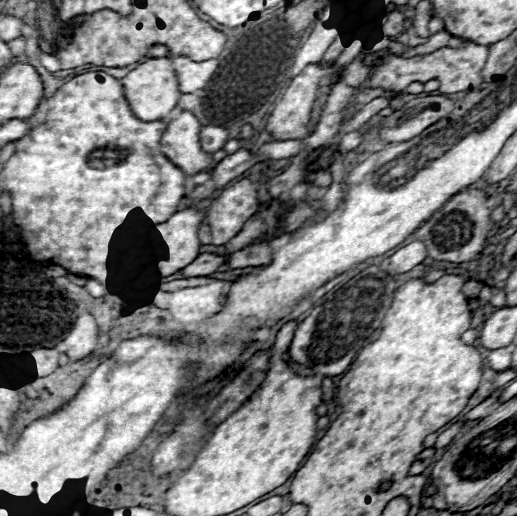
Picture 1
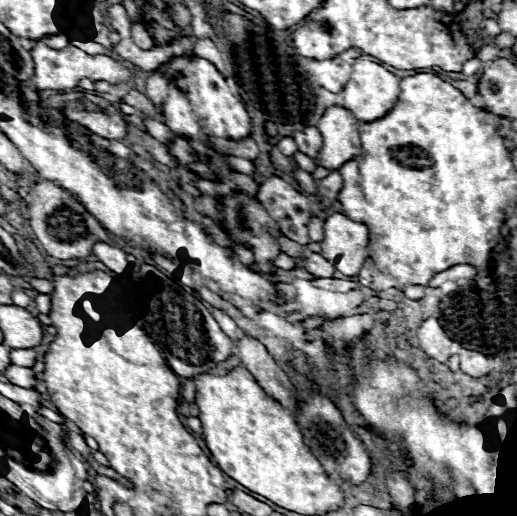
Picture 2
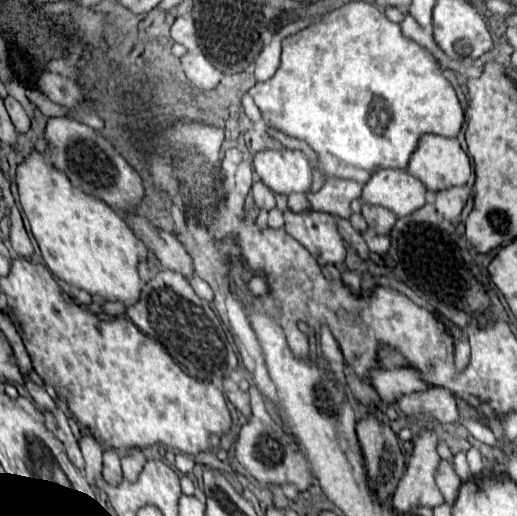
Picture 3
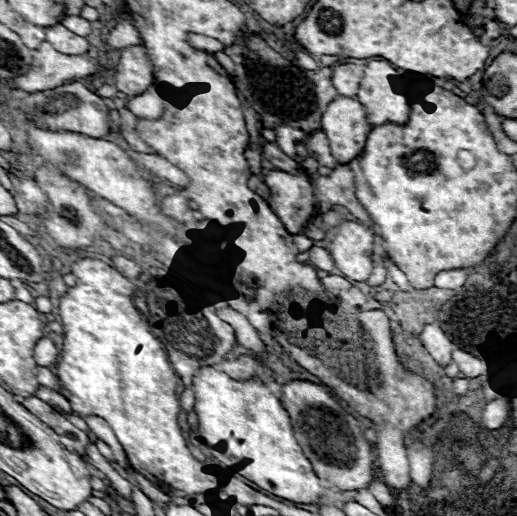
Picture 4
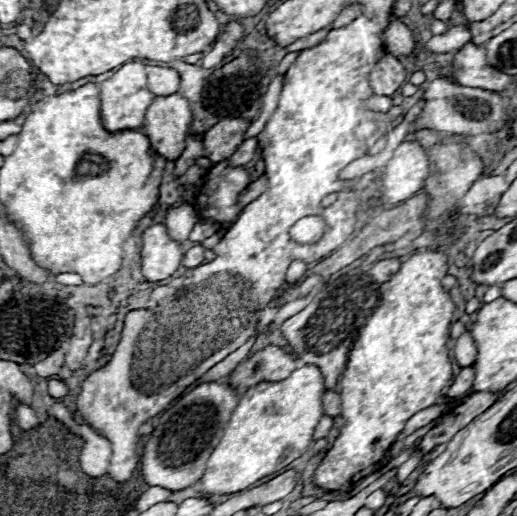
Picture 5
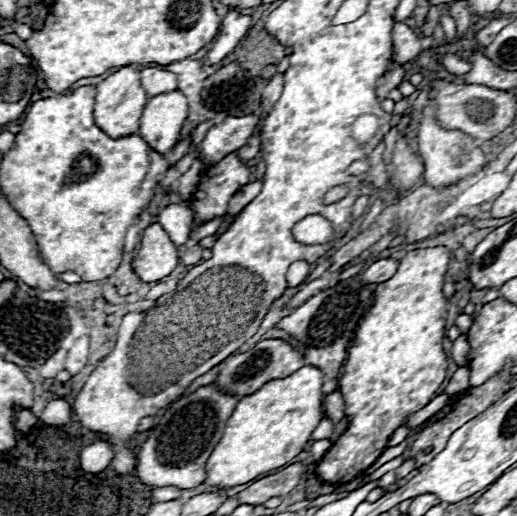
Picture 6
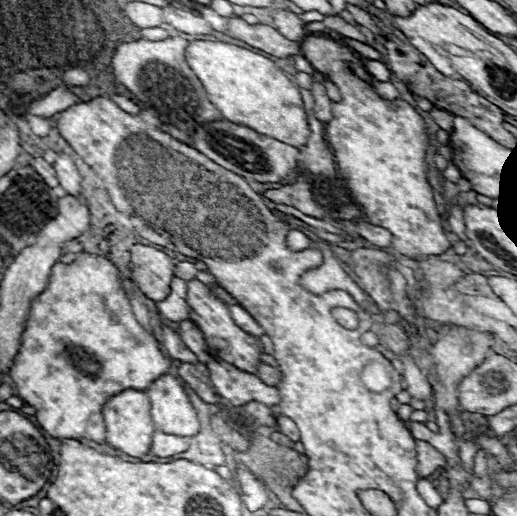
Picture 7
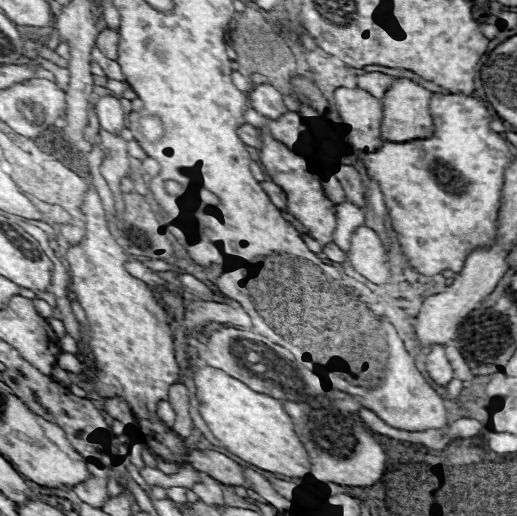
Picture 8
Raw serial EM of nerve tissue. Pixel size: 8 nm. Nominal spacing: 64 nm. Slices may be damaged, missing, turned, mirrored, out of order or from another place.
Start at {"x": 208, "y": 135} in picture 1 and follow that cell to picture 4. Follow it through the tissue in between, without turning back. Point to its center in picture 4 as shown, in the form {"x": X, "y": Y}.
{"x": 317, "y": 147}

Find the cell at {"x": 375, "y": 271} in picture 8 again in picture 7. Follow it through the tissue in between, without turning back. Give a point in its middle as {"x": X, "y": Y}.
{"x": 155, "y": 270}

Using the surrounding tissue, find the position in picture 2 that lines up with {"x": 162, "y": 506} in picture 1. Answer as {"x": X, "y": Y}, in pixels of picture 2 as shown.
{"x": 354, "y": 506}

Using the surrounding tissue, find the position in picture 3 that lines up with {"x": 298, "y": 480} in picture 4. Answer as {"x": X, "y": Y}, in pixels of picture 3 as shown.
{"x": 44, "y": 187}

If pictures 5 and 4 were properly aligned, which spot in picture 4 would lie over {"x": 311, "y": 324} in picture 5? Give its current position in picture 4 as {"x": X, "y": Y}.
{"x": 205, "y": 324}

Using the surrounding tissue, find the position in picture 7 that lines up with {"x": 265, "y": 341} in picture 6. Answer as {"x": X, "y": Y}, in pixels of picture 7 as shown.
{"x": 256, "y": 175}

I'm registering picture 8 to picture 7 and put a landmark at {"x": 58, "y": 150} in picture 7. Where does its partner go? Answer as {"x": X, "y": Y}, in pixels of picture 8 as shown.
{"x": 446, "y": 384}

